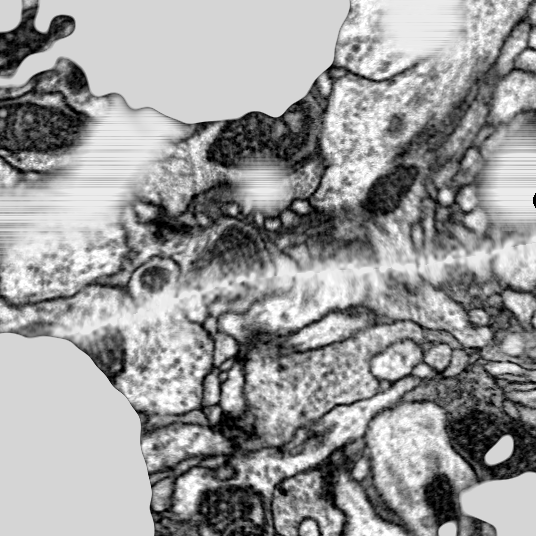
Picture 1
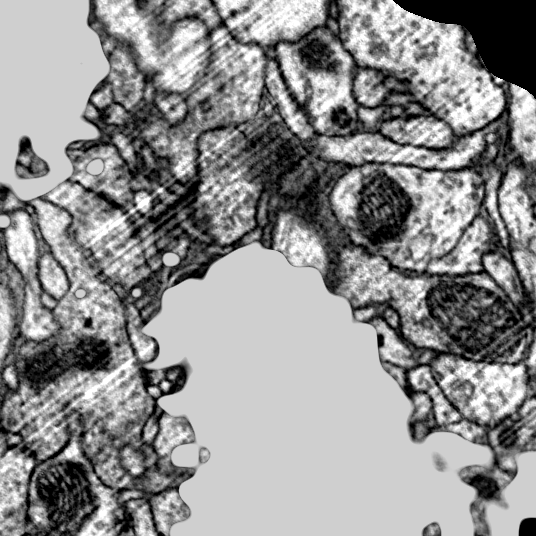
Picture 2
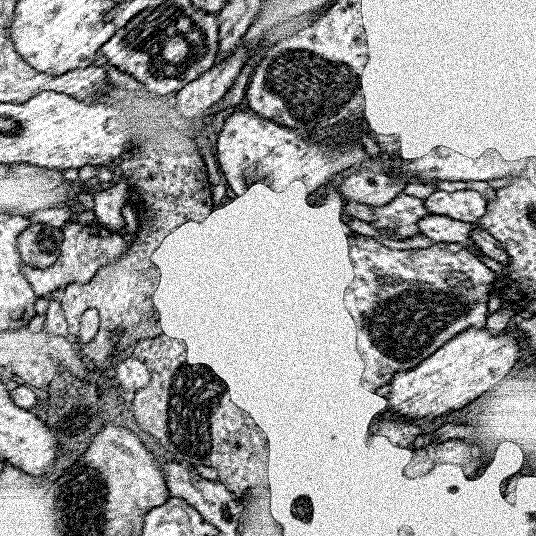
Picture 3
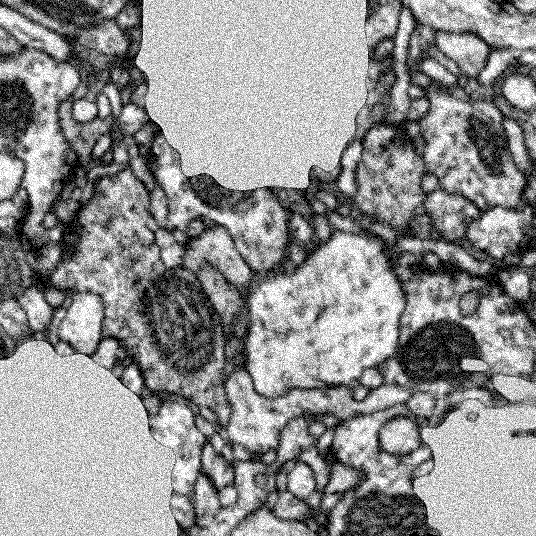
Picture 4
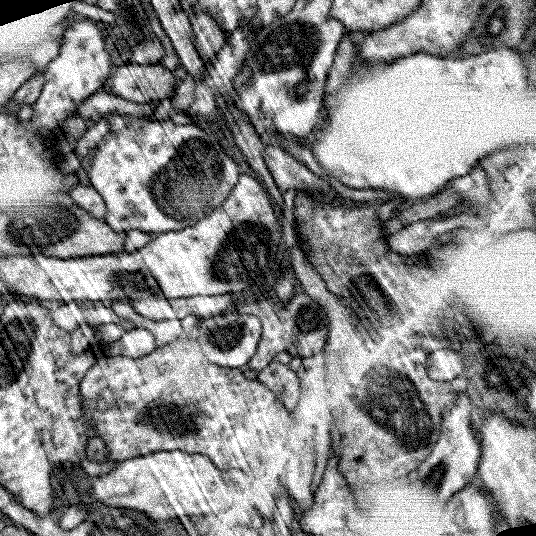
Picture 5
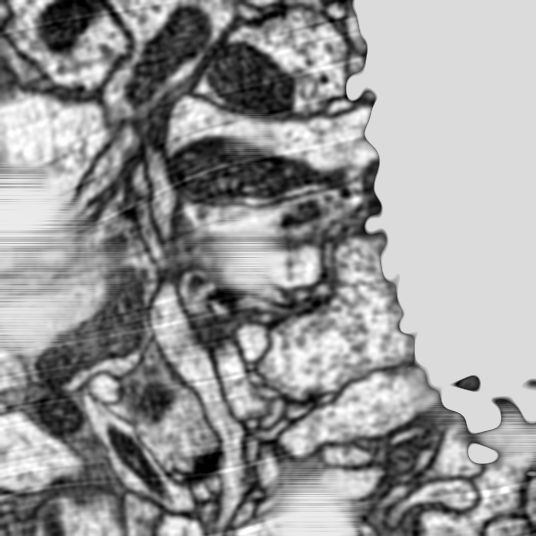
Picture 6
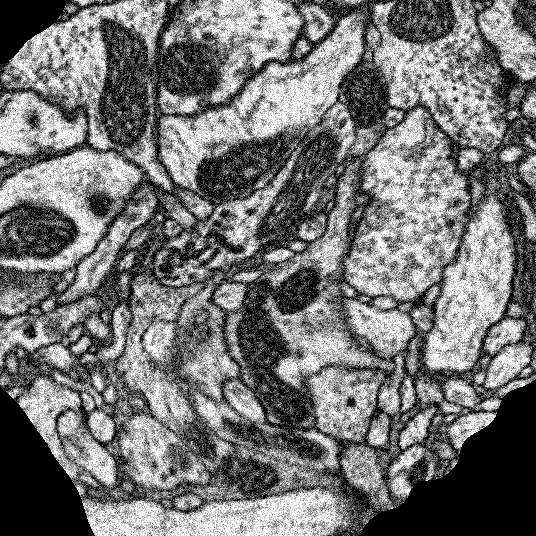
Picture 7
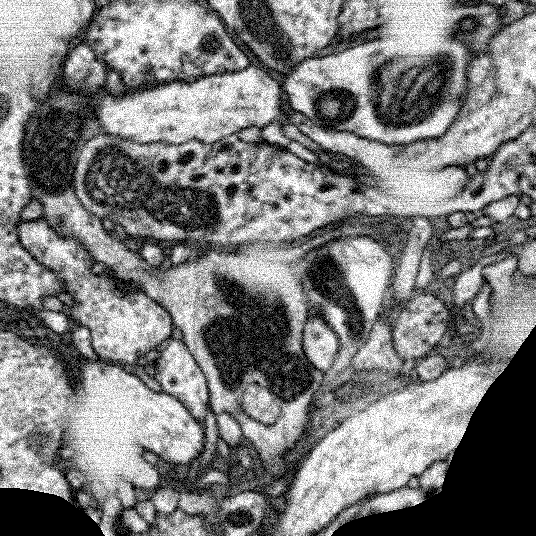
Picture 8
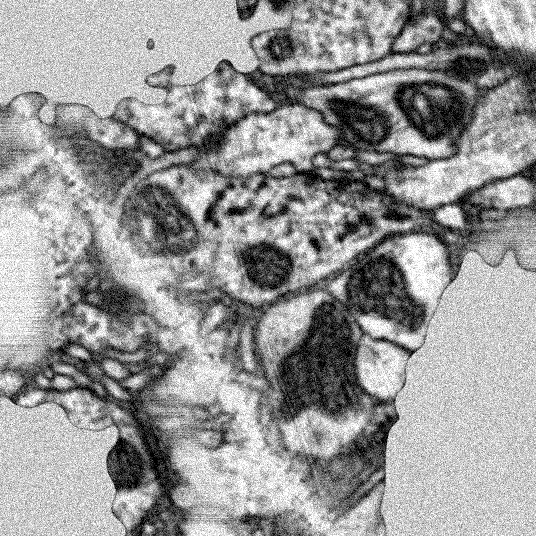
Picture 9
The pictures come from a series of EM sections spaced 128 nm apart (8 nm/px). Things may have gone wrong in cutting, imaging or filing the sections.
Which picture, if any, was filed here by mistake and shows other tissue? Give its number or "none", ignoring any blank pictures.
4

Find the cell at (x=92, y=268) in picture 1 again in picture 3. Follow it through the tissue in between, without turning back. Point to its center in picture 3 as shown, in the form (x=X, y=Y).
(x=398, y=218)

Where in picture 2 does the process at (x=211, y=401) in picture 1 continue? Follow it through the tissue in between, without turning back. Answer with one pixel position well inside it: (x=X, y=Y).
(x=149, y=432)

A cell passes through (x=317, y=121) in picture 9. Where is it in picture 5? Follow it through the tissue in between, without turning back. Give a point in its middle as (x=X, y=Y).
(x=234, y=251)

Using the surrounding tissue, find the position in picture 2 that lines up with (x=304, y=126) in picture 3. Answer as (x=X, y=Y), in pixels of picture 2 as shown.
(x=351, y=247)

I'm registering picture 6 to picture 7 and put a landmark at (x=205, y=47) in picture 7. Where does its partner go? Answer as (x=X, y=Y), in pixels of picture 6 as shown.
(x=276, y=72)

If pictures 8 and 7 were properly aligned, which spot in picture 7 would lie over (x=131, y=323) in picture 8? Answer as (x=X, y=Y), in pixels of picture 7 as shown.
(x=396, y=256)

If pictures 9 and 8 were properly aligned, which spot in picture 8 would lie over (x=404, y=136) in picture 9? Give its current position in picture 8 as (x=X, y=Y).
(x=363, y=119)

